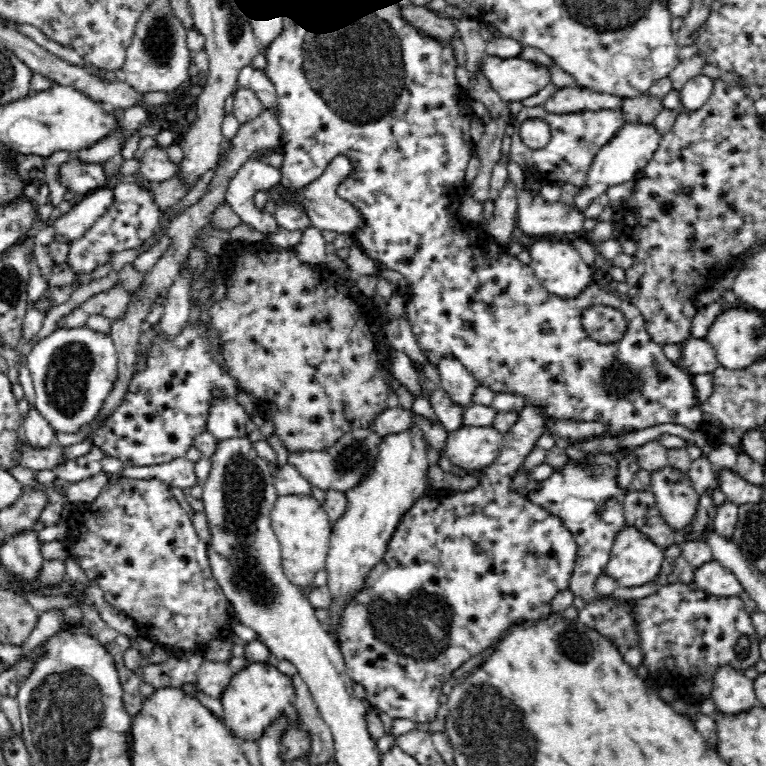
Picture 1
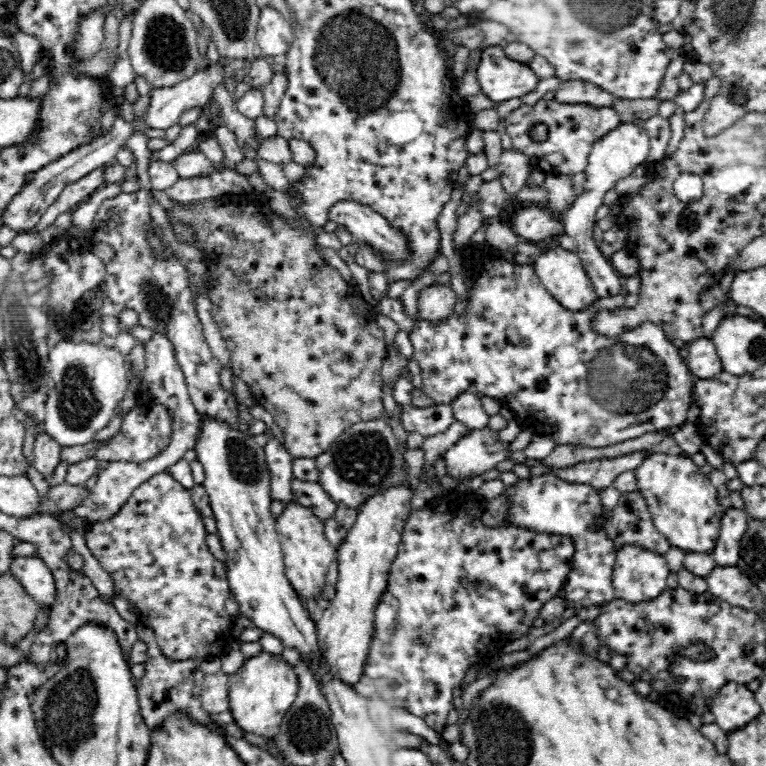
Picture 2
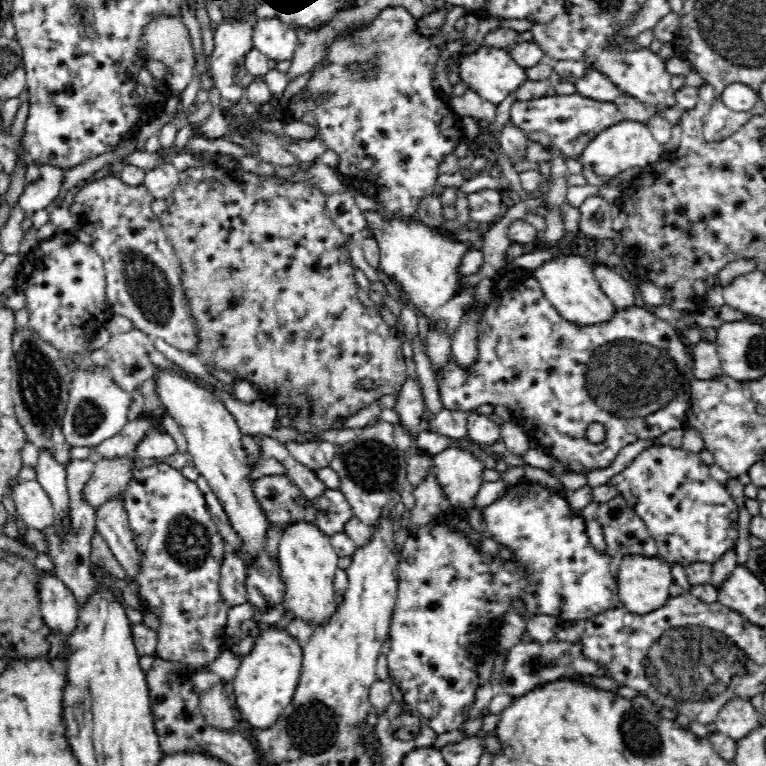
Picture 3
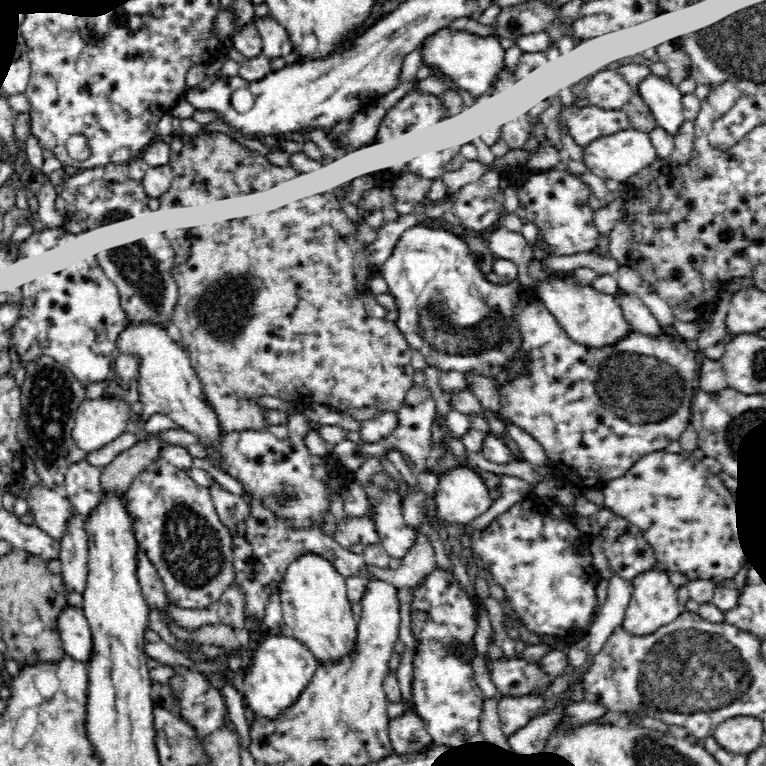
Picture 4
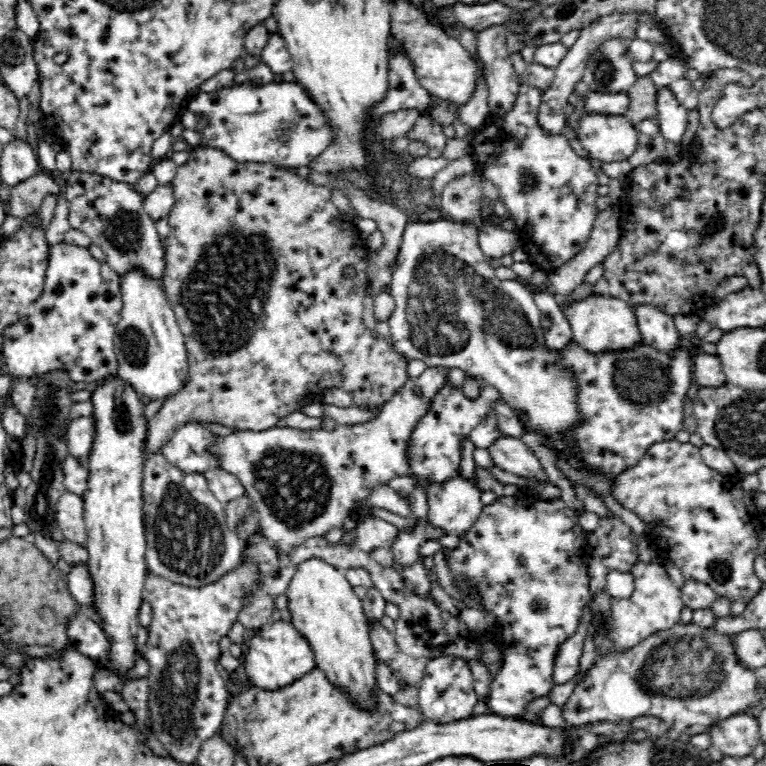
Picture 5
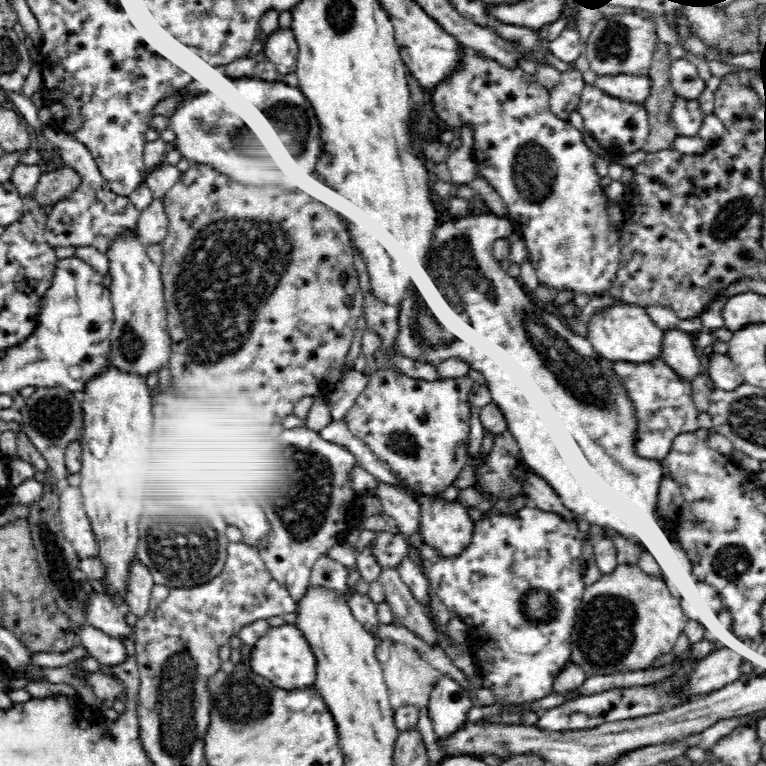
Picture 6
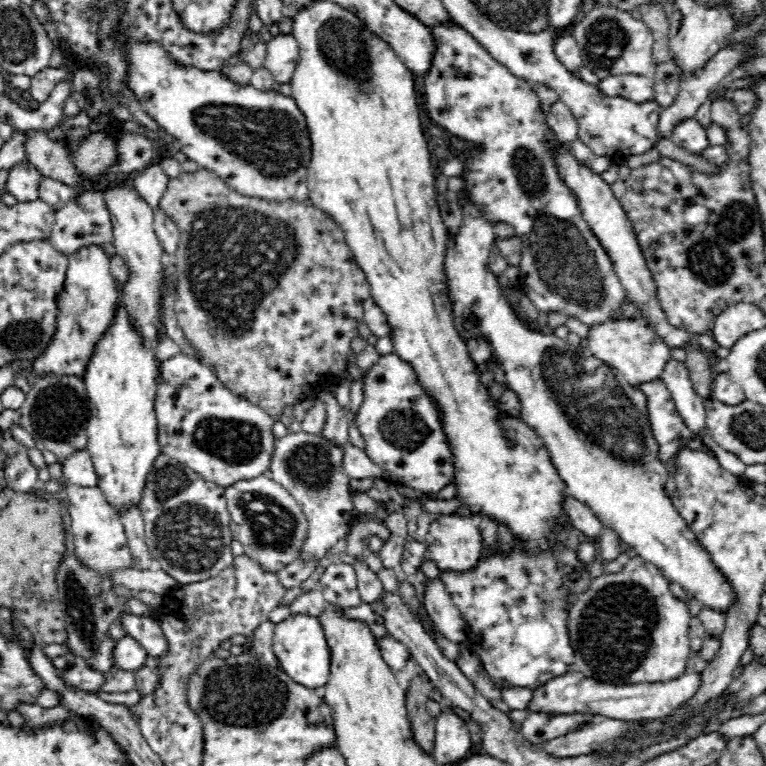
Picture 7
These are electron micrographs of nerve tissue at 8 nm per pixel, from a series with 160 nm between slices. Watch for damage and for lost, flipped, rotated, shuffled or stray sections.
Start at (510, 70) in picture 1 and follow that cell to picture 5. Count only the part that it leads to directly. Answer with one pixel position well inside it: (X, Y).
(446, 70)

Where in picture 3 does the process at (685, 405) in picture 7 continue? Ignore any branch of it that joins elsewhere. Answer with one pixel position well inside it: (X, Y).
(615, 286)

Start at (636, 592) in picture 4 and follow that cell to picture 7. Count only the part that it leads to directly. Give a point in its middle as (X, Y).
(629, 628)

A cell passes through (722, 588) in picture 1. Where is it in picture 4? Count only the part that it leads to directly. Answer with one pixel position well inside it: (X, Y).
(760, 601)

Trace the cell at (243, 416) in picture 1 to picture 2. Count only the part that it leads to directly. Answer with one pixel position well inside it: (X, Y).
(158, 290)

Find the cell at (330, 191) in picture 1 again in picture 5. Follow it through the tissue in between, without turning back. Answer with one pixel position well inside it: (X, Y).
(451, 311)

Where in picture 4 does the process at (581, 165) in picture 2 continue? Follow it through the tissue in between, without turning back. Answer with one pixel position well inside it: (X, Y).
(586, 123)

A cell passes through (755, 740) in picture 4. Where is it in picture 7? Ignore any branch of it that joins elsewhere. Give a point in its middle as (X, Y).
(743, 763)

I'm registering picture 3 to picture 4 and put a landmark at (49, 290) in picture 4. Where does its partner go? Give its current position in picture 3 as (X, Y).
(46, 281)

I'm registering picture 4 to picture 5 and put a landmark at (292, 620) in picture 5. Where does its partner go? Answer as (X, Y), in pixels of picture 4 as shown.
(296, 632)

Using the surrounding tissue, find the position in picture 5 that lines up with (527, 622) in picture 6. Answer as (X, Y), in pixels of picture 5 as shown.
(531, 618)

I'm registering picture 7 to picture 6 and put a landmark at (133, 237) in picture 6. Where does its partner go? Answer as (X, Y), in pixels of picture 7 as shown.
(140, 230)

